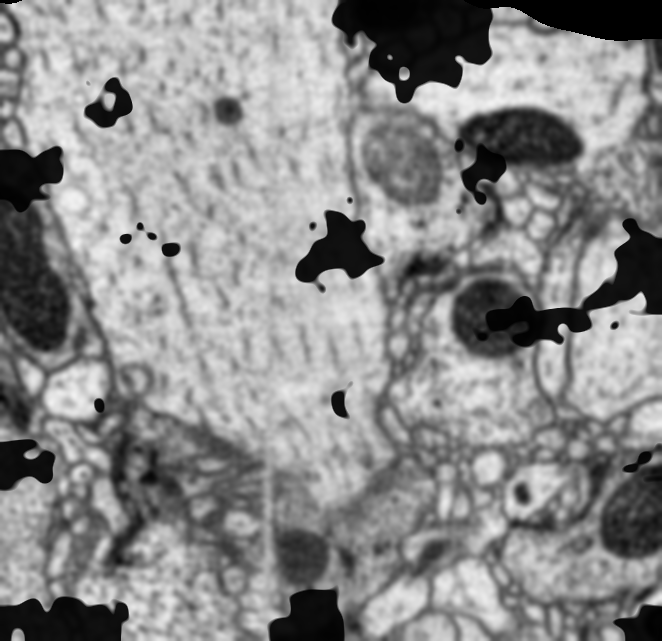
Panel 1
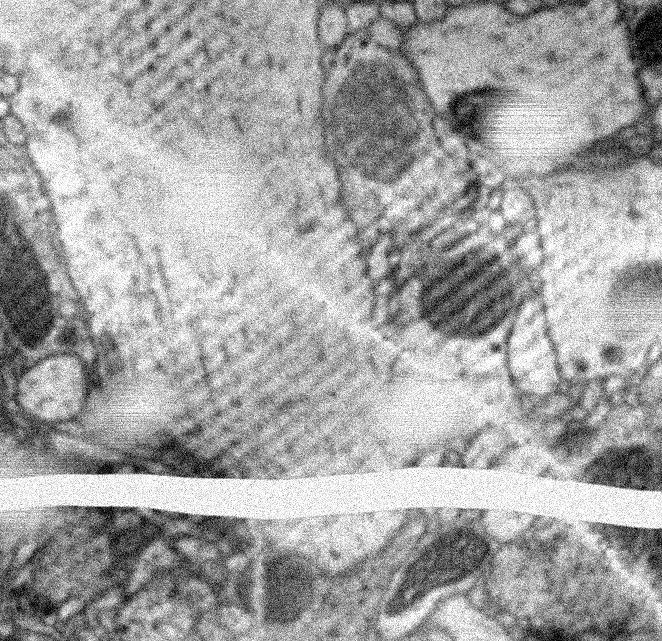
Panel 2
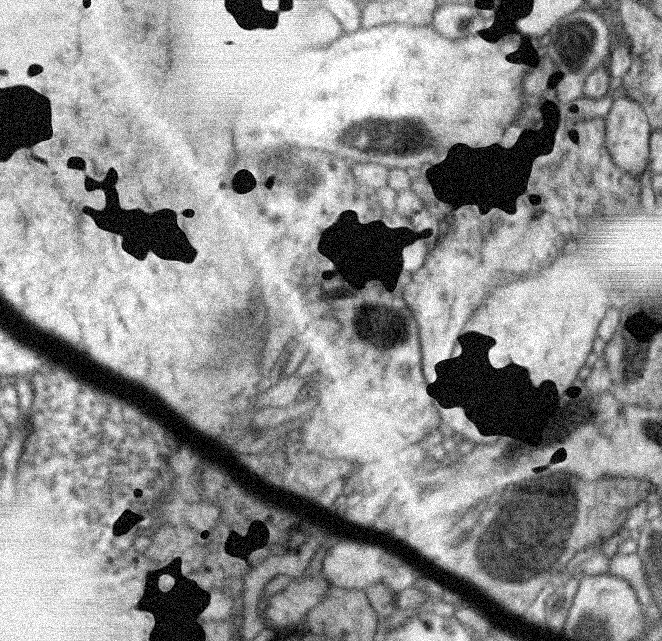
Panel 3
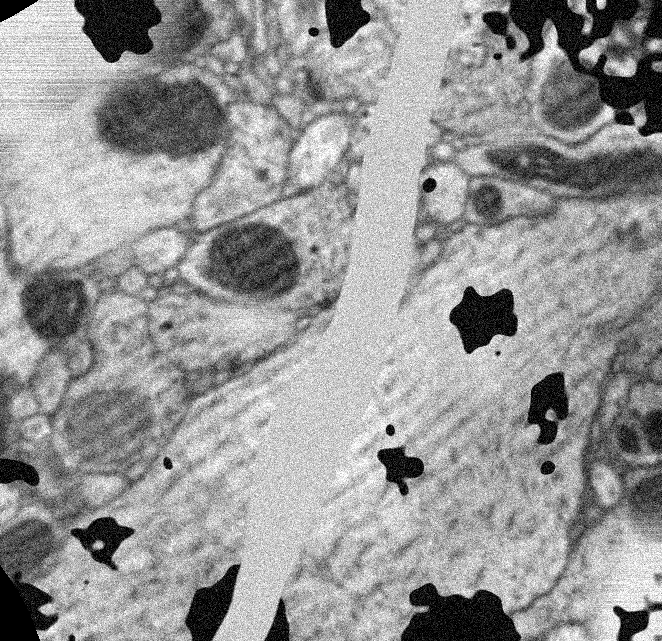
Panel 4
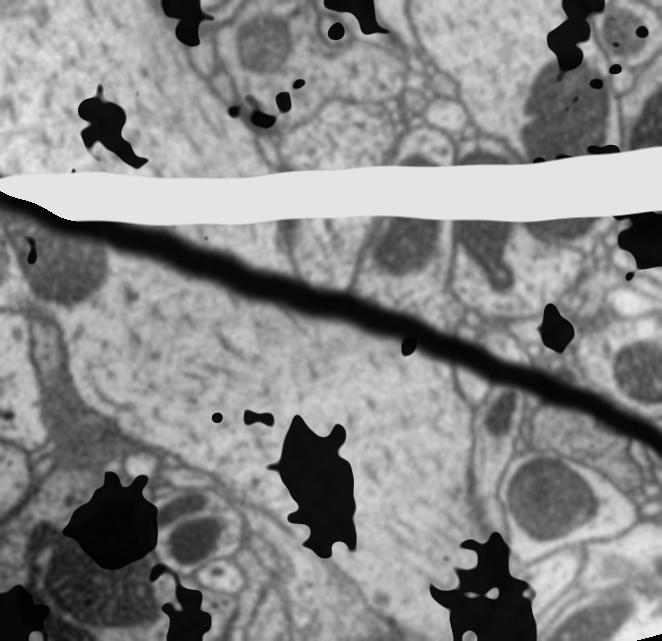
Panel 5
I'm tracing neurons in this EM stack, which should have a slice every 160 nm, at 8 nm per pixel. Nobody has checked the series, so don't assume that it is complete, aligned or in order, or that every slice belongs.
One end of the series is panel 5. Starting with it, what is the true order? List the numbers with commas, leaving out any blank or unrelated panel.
5, 4, 2, 1, 3

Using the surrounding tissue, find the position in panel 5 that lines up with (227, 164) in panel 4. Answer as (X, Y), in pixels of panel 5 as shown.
(516, 232)

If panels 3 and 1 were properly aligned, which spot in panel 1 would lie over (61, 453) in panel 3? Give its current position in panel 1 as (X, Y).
(144, 477)

